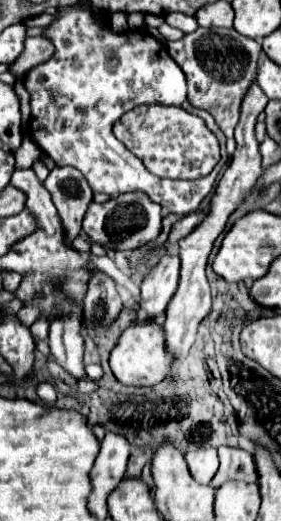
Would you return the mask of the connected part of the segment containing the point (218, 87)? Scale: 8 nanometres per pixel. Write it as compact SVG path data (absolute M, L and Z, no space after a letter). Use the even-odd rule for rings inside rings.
M199 27L183 39L167 43L167 51L187 75L191 105L209 111L223 129L223 133L227 137L233 137L233 131L241 117L241 103L245 99L245 91L249 91L257 75L259 55L263 51L261 45L237 33L235 29Z

